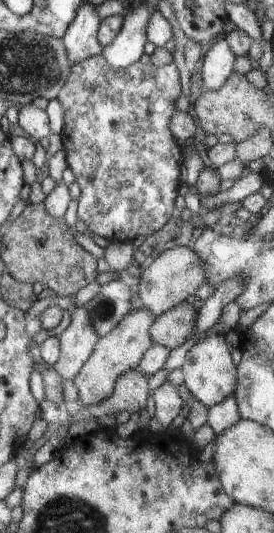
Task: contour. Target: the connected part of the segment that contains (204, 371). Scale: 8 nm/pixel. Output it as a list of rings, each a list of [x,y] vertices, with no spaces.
[[[222,334],[206,337],[189,349],[182,369],[184,385],[198,401],[208,408],[219,404],[228,395],[236,392],[236,365],[230,359],[230,349]]]

